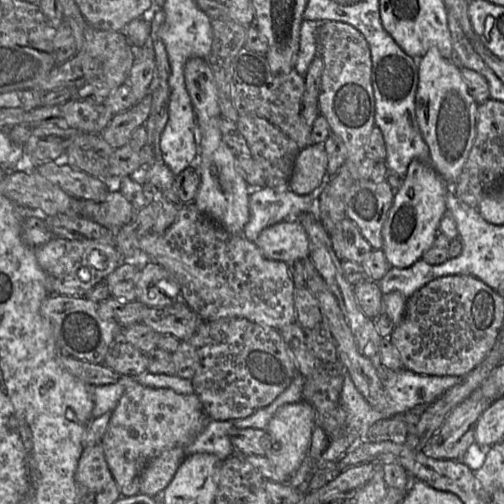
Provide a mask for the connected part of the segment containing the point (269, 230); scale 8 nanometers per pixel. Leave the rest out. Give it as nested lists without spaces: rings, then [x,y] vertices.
[[[298,219],[265,228],[254,243],[265,257],[272,260],[291,263],[310,257],[308,235]]]

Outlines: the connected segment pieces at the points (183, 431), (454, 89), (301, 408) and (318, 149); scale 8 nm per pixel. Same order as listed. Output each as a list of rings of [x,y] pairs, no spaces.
[[[61,350],[58,351],[58,357],[67,372],[85,383],[93,386],[120,383],[125,386],[101,442],[105,460],[121,496],[139,494],[139,476],[145,466],[164,451],[174,447],[186,448],[210,420],[196,393],[183,395],[168,388],[144,386],[131,375],[118,373],[103,363],[94,364],[77,359]]]
[[[431,47],[423,57],[412,58],[419,78],[415,101],[418,125],[429,147],[432,166],[453,190],[477,135],[479,105],[469,94],[456,60],[442,57],[437,47]]]
[[[305,400],[278,408],[266,428],[273,440],[273,454],[268,459],[275,466],[276,471],[281,471],[287,477],[292,476],[308,455],[316,426],[317,413],[314,407]]]
[[[323,143],[300,150],[289,179],[288,188],[298,195],[307,195],[327,181],[328,159]]]

